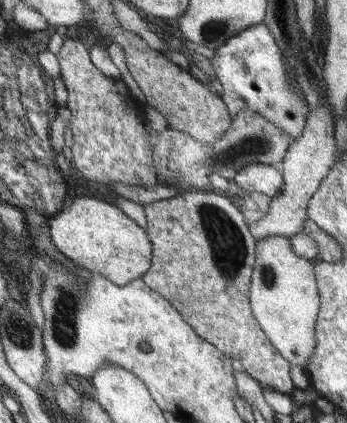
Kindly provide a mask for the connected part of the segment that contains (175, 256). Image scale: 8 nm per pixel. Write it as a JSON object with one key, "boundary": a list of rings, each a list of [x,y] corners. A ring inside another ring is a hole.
{"boundary":[[[184,190],[170,199],[161,199],[152,203],[145,203],[144,210],[147,219],[148,230],[151,233],[151,240],[154,241],[154,260],[151,263],[150,270],[142,276],[142,280],[150,286],[151,290],[162,294],[163,298],[167,299],[169,304],[177,308],[179,312],[182,312],[183,318],[186,318],[187,322],[190,322],[191,327],[195,328],[195,331],[199,333],[203,338],[213,344],[215,348],[221,350],[225,356],[229,358],[237,358],[243,365],[243,370],[251,378],[254,378],[263,387],[274,390],[288,395],[293,388],[293,382],[289,378],[289,368],[291,368],[290,362],[287,362],[286,358],[278,352],[278,349],[269,342],[269,337],[263,332],[262,326],[258,324],[257,318],[254,316],[253,306],[250,304],[250,286],[253,284],[253,272],[254,264],[256,262],[256,244],[257,238],[250,231],[246,217],[229,198],[225,197],[225,194],[219,191],[197,191],[197,190]]]}

